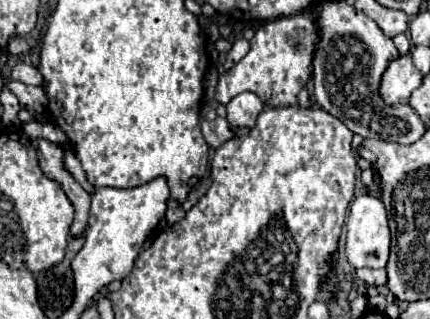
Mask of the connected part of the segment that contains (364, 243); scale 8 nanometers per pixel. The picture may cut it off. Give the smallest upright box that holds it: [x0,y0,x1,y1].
[347,195,391,269]

